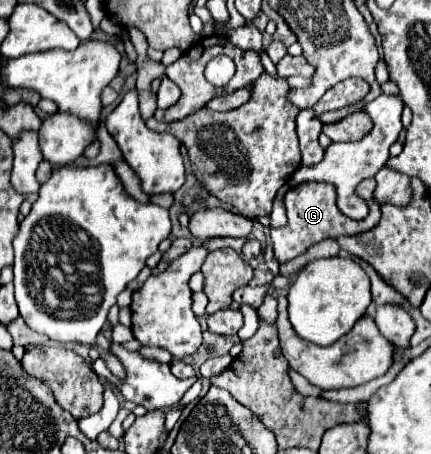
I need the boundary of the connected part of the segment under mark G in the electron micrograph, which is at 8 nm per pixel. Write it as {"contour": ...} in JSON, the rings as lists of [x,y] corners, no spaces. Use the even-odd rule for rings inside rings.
{"contour":[[[304,183],[304,185],[296,185],[294,189],[290,189],[284,197],[286,201],[286,211],[288,211],[288,225],[282,229],[272,229],[272,245],[274,245],[274,255],[278,259],[278,263],[286,263],[298,255],[302,255],[308,247],[312,247],[314,243],[320,243],[322,239],[328,237],[340,237],[340,235],[356,235],[356,233],[364,233],[372,227],[376,227],[376,223],[380,221],[380,205],[372,199],[370,195],[370,205],[368,205],[368,215],[360,221],[354,221],[346,215],[340,213],[340,209],[336,207],[336,189],[328,183]]]}

